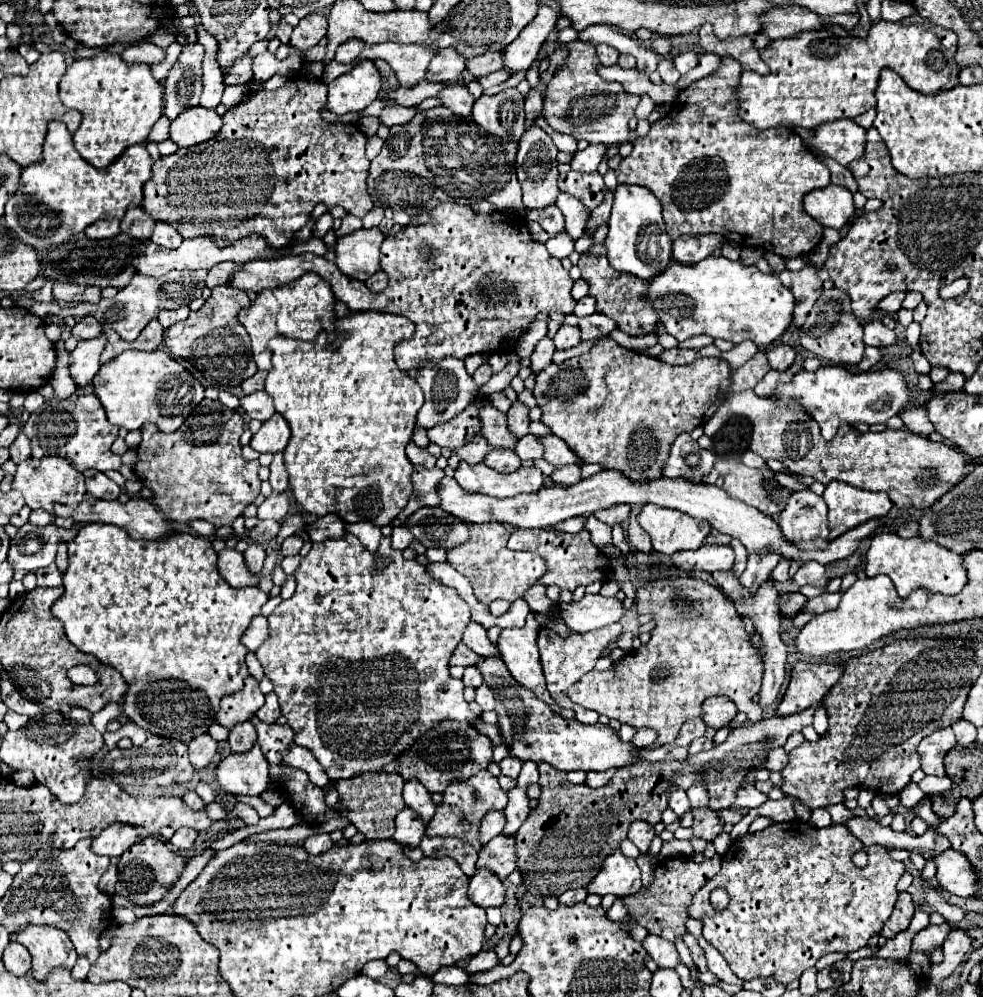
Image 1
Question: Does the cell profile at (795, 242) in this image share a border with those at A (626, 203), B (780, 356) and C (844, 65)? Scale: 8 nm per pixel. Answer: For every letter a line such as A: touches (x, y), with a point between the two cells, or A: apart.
A: touches (657, 200)
B: apart
C: touches (746, 120)

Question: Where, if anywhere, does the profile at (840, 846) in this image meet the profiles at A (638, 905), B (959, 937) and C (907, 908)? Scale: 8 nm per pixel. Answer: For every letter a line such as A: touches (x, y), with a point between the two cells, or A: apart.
A: touches (703, 887)
B: apart
C: touches (890, 914)

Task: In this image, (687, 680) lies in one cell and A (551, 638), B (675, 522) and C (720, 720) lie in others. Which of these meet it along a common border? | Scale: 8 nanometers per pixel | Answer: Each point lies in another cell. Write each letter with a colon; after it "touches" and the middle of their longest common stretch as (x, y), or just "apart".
A: touches (576, 702)
B: apart
C: touches (719, 695)

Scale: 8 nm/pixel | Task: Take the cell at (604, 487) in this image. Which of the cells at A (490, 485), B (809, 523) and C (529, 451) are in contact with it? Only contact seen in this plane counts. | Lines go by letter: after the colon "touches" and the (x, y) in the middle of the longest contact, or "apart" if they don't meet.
A: touches (490, 494)
B: touches (793, 544)
C: apart

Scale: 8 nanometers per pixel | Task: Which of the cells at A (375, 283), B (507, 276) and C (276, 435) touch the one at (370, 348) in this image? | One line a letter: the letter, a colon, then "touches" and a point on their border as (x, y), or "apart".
A: apart
B: touches (402, 340)
C: touches (288, 425)

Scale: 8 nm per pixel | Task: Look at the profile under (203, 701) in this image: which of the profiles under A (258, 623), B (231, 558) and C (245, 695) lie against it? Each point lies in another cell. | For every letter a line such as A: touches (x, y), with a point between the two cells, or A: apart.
A: touches (245, 631)
B: touches (227, 581)
C: touches (227, 695)

